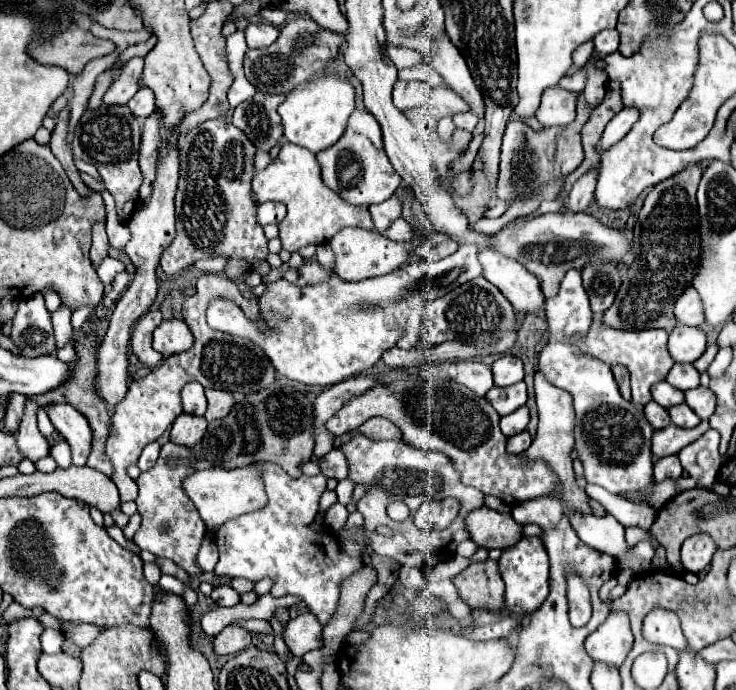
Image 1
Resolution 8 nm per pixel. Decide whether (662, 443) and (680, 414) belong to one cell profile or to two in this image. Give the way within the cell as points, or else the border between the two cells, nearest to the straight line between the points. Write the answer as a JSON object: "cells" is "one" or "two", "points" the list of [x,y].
{"cells":"two","points":[[671,423],[674,423],[679,427],[693,428],[697,427],[697,425],[699,425],[699,423],[702,420]]}

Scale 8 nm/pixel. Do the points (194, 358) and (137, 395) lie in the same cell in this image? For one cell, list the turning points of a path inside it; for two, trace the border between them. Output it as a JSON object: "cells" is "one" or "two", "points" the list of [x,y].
{"cells":"one","points":[[186,377],[148,391],[142,400],[137,398]]}

